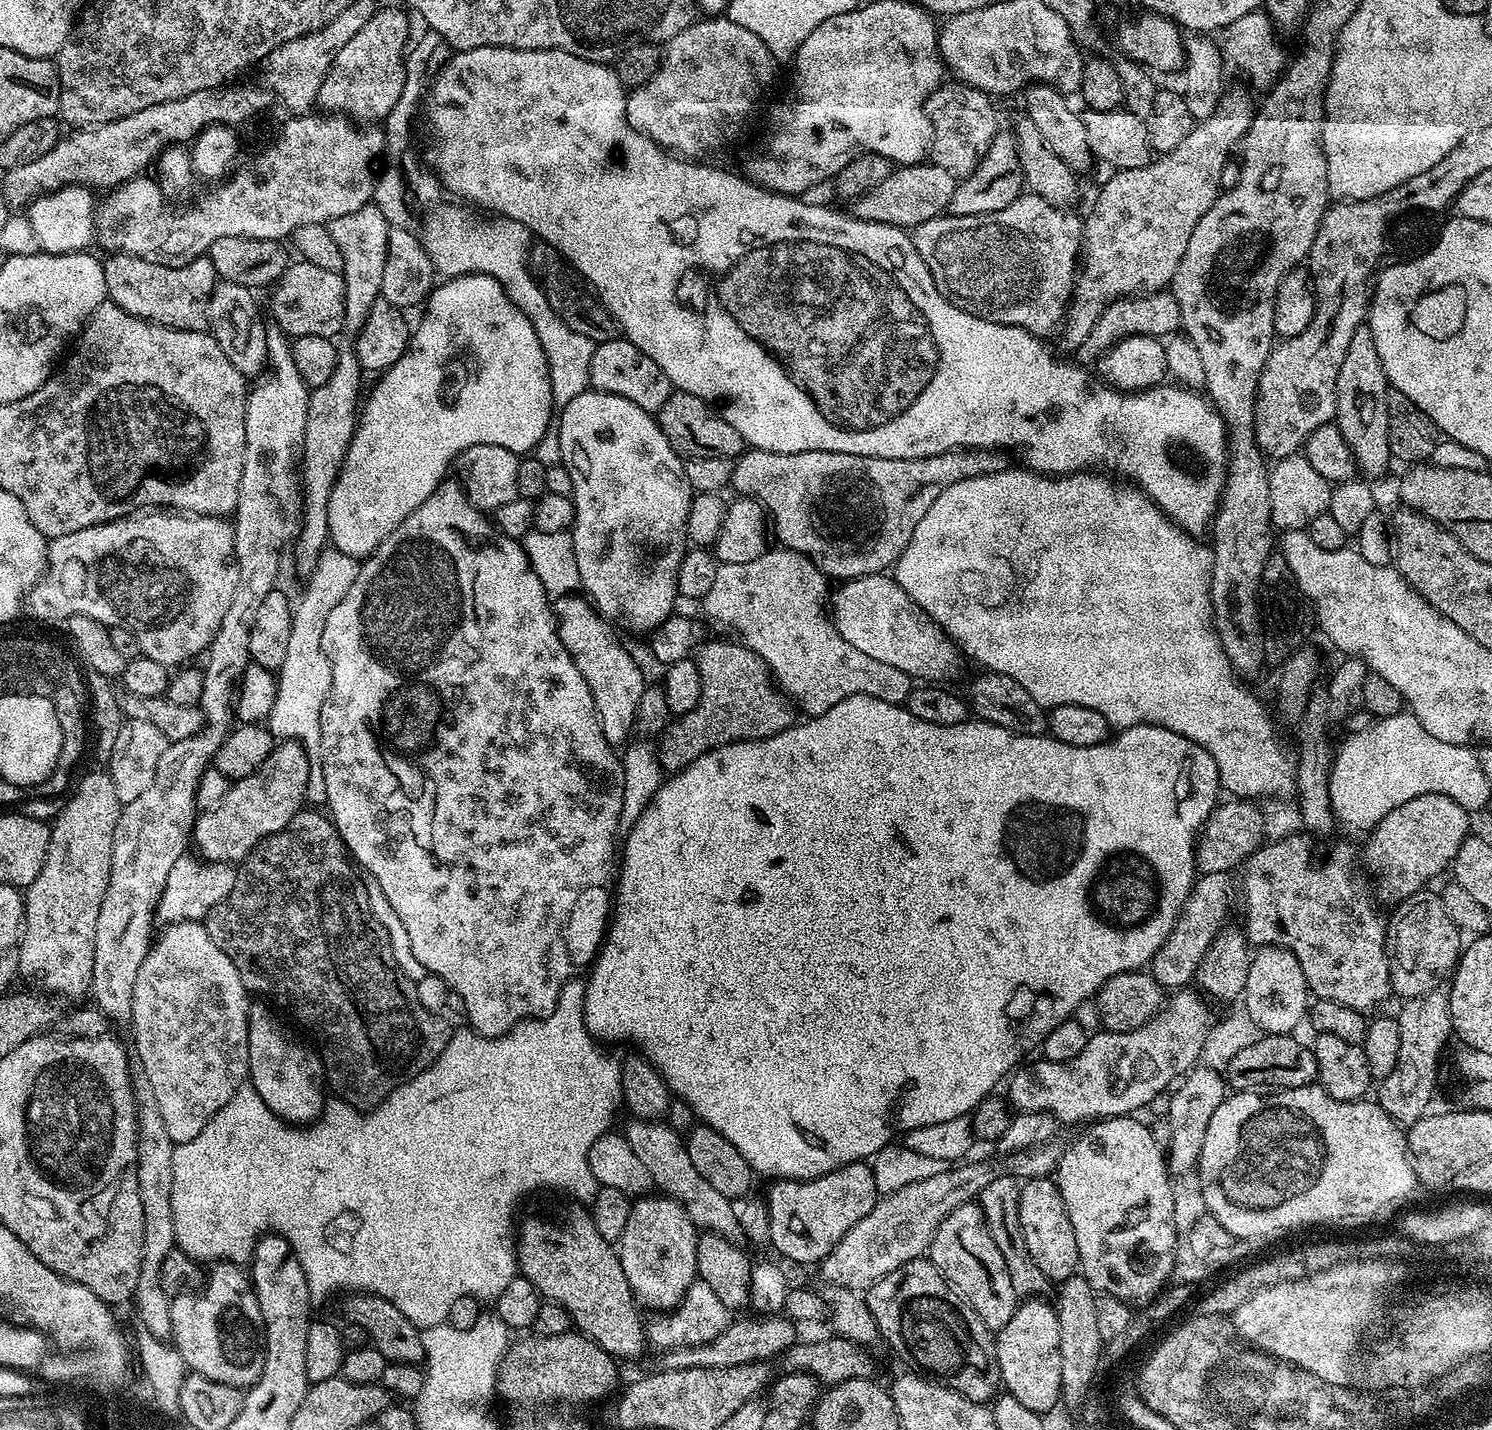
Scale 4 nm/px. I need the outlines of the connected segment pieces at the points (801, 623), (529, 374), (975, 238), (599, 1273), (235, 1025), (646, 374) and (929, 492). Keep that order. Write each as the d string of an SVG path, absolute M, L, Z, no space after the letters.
M744 562L720 564L716 570L714 586L710 586L710 594L702 601L704 612L712 620L717 620L724 628L737 632L739 643L749 648L755 656L760 657L768 666L768 671L781 692L797 709L805 712L805 717L811 718L826 714L830 706L838 706L842 698L850 698L854 694L866 694L870 698L882 698L882 702L904 704L914 687L913 677L906 675L895 666L886 666L886 662L878 662L862 654L862 650L850 646L846 638L838 634L831 619L820 620L820 616L756 616L755 595L748 589L754 586L754 574Z
M474 274L473 276L453 276L445 279L443 282L437 283L428 295L426 303L423 305L424 317L420 320L420 325L415 325L414 331L411 333L408 341L408 350L402 354L402 358L398 358L398 362L394 362L394 366L390 366L388 371L379 377L380 380L376 384L376 389L372 394L367 395L366 401L363 403L362 411L358 416L356 431L352 433L352 440L348 444L348 452L344 456L344 465L340 467L340 476L334 482L334 486L330 490L330 506L328 507L328 538L329 541L339 552L345 552L347 556L355 556L357 558L367 558L371 556L374 549L380 545L383 540L390 538L390 534L394 534L394 530L398 530L398 526L402 526L402 522L406 522L406 518L410 518L410 514L414 514L414 510L418 510L418 506L422 506L422 502L426 502L426 498L430 498L430 494L434 494L436 487L444 483L449 475L448 467L454 464L454 461L463 456L464 451L474 446L482 446L483 444L497 444L506 450L517 454L528 454L536 449L540 439L550 430L551 422L554 420L554 405L552 403L552 391L550 390L550 370L546 362L546 354L542 354L542 342L538 342L538 334L534 334L534 326L530 326L530 318L526 318L526 314L522 314L522 310L518 310L518 306L514 306L514 302L510 302L510 298L506 294L506 290L494 278L490 278L486 274Z
M1021 194L1014 202L1010 202L1010 206L1006 206L1006 210L994 210L994 214L978 214L977 216L941 214L911 229L910 235L912 245L918 250L922 262L926 262L938 290L951 304L958 306L958 310L966 310L966 314L974 314L978 318L986 318L990 322L1018 326L1022 330L1032 333L1033 336L1041 338L1047 337L1047 332L1054 331L1053 333L1055 333L1061 327L1068 311L1068 302L1072 298L1072 289L1076 287L1078 261L1082 256L1082 241L1084 239L1084 225L1081 217L1076 217L1072 210L1055 208L1042 198L1031 194Z
M556 1198L553 1204L544 1204L537 1212L521 1219L516 1241L516 1262L519 1275L526 1277L540 1291L545 1301L561 1304L570 1314L573 1325L613 1358L632 1360L646 1349L646 1324L640 1321L641 1309L632 1295L632 1287L622 1270L619 1251L613 1241L598 1234L591 1211L575 1198Z
M177 920L167 925L165 932L155 937L148 956L138 966L134 982L132 1007L132 1040L136 1043L134 1056L140 1059L139 1067L146 1074L154 1090L154 1102L162 1113L173 1144L190 1142L202 1134L202 1126L234 1098L238 1089L248 1080L248 1014L250 993L242 982L234 962L218 950L214 938L199 920Z
M623 338L604 341L601 339L597 343L594 358L590 358L588 382L597 392L609 392L618 394L622 398L630 398L630 402L642 406L642 410L653 414L659 413L666 398L670 398L674 391L666 374L662 374L658 362L654 362L654 358L642 354L642 350L638 350L638 346L634 346Z
M752 448L745 451L733 463L730 488L731 491L736 491L736 494L751 494L760 501L765 513L770 514L770 532L774 540L774 535L776 535L777 542L775 540L775 543L781 549L801 552L802 555L808 556L828 578L837 576L837 581L843 582L845 580L853 580L855 576L869 576L875 572L887 573L906 550L906 546L910 542L918 522L922 522L922 518L926 518L926 510L930 510L930 506L936 501L938 494L942 494L942 490L954 486L954 482L962 482L966 478L978 478L986 474L1004 471L1010 464L1010 460L1007 460L1004 456L1007 455L1000 450L977 450L975 448L943 452L930 458L878 458L877 456L838 454L837 452L823 452L822 450L799 452L798 454L782 454L781 452L764 452L760 448Z

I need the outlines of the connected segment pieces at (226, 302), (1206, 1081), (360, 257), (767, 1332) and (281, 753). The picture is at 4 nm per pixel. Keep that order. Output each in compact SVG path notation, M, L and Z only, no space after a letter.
M220 280L214 286L212 297L208 303L207 331L212 333L218 346L222 346L222 354L226 354L226 358L230 358L230 362L234 362L234 366L246 378L259 377L265 371L268 362L266 338L269 329L264 328L264 320L260 317L260 308L252 296L255 296L253 289Z
M1197 1066L1179 1081L1175 1091L1171 1093L1172 1101L1169 1102L1168 1113L1166 1113L1170 1126L1166 1159L1169 1173L1173 1177L1197 1165L1202 1154L1202 1142L1206 1139L1206 1126L1210 1126L1210 1118L1214 1118L1214 1110L1218 1110L1218 1106L1224 1101L1226 1080L1221 1073L1219 1076L1208 1068Z
M376 202L362 205L354 214L342 214L327 225L342 254L342 275L344 278L344 332L355 334L362 330L370 306L381 299L382 270L386 270L386 250L388 249L388 229L390 221L384 216L384 209Z
M768 1314L763 1318L756 1318L760 1320L736 1320L733 1319L726 1330L722 1330L722 1334L718 1334L715 1336L710 1342L706 1342L705 1344L695 1344L694 1346L690 1346L689 1348L670 1348L667 1349L663 1353L664 1362L662 1362L664 1368L669 1368L670 1370L688 1370L690 1368L729 1368L730 1366L734 1366L735 1364L750 1364L753 1360L763 1360L765 1362L771 1361L773 1358L771 1356L779 1357L781 1354L787 1352L788 1347L790 1345L797 1343L798 1336L796 1336L796 1328L797 1325L793 1323L791 1319L787 1315L784 1314Z
M281 739L273 747L268 760L262 762L246 778L232 782L226 796L222 798L219 807L209 812L201 811L196 817L196 822L192 826L191 843L196 844L195 851L199 853L205 861L213 864L231 864L247 860L248 855L255 850L267 836L278 834L287 828L288 823L298 815L305 807L305 796L307 794L307 780L310 778L310 762L308 752L297 740Z

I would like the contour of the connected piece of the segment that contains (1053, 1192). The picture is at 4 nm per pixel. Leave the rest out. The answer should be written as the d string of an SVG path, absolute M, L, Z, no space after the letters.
M1055 1179L1027 1181L1020 1190L1020 1213L1026 1250L1030 1250L1030 1258L1034 1258L1038 1270L1053 1282L1077 1275L1080 1266L1078 1241L1074 1238L1074 1226L1070 1226L1070 1214L1066 1210L1066 1202L1062 1202Z

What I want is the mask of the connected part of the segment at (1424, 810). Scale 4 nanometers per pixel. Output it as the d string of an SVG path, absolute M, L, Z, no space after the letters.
M1418 794L1418 798L1402 802L1398 810L1390 810L1367 833L1364 852L1362 848L1362 864L1374 881L1375 895L1395 906L1416 892L1425 891L1431 885L1428 883L1451 865L1462 842L1470 835L1468 820L1470 813L1458 806L1454 798L1446 798L1446 794Z

